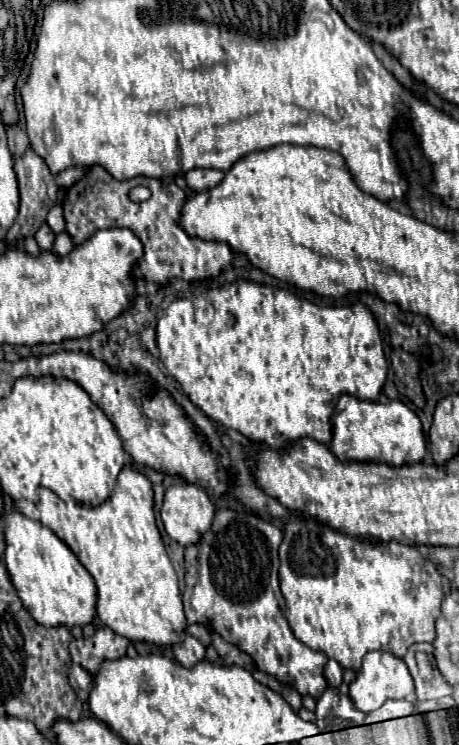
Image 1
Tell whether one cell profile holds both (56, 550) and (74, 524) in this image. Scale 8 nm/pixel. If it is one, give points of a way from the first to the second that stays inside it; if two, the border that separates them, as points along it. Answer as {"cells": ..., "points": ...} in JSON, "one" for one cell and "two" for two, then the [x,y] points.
{"cells":"two","points":[[39,519],[42,525],[51,529],[70,547],[78,561],[84,565],[86,571],[94,578],[97,589],[96,616]]}

